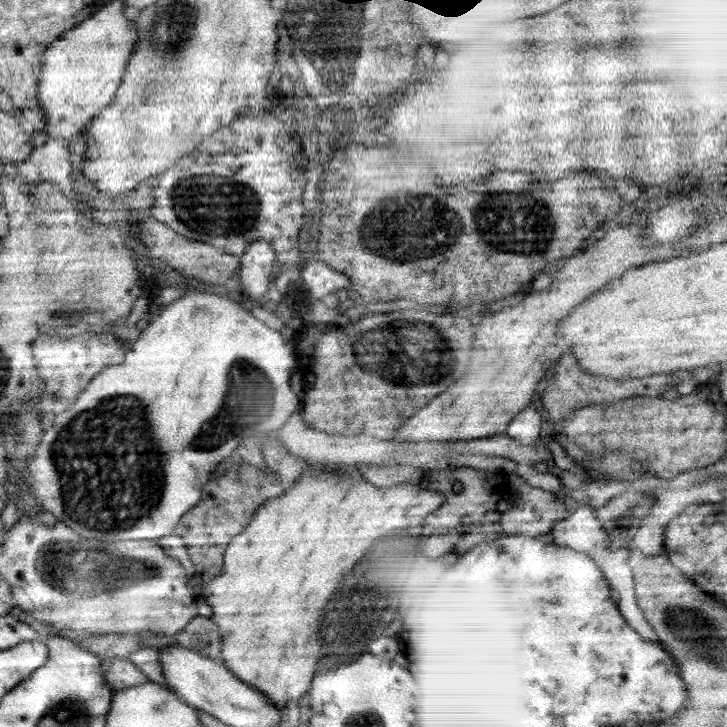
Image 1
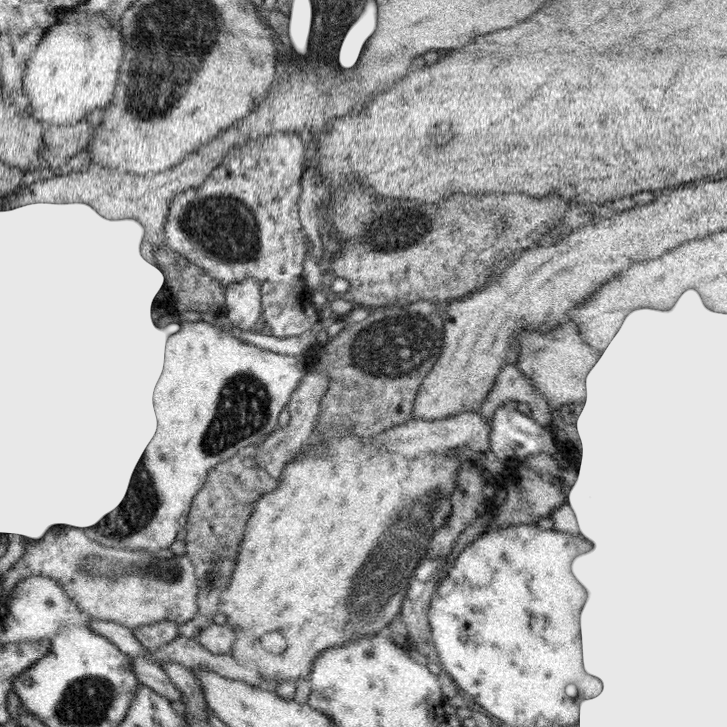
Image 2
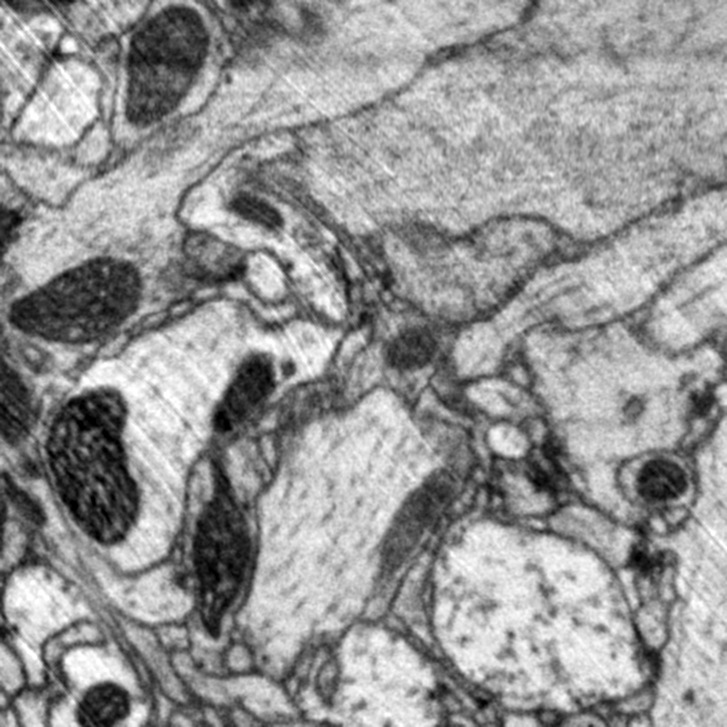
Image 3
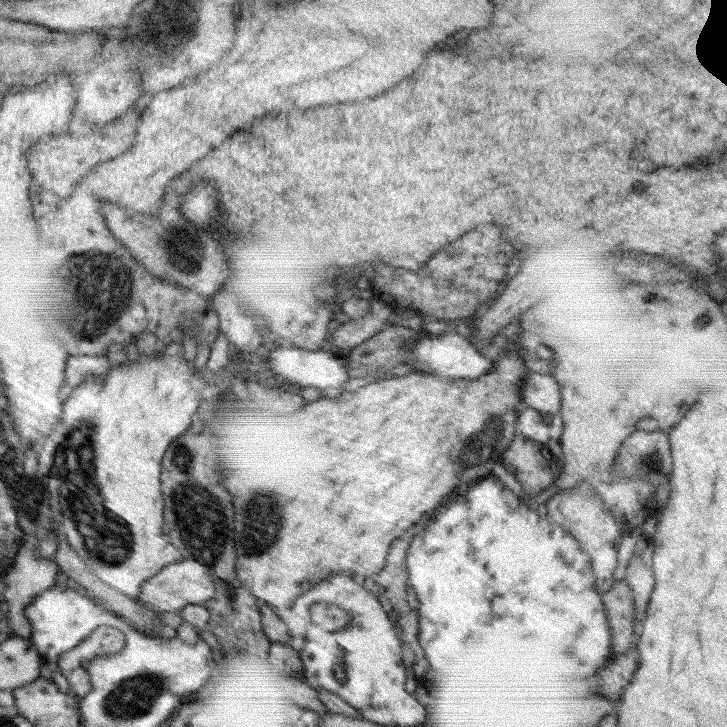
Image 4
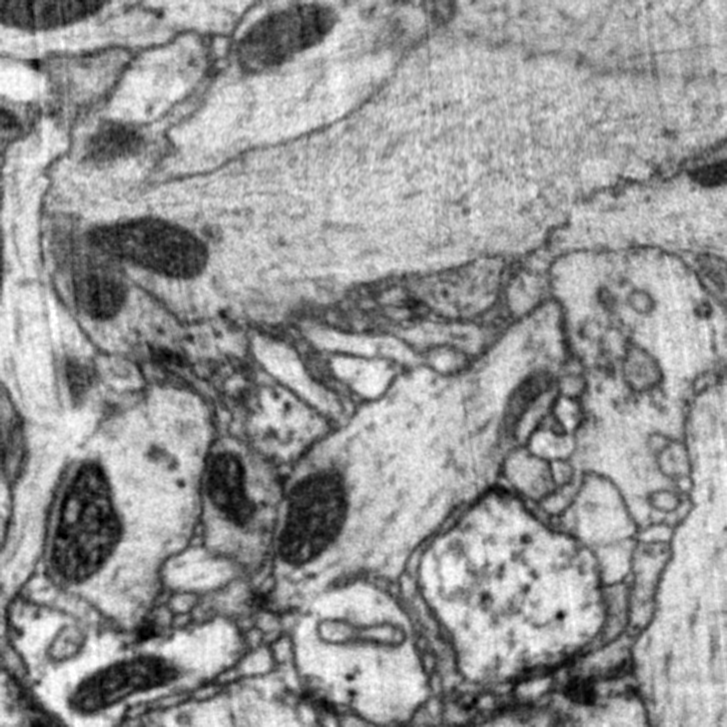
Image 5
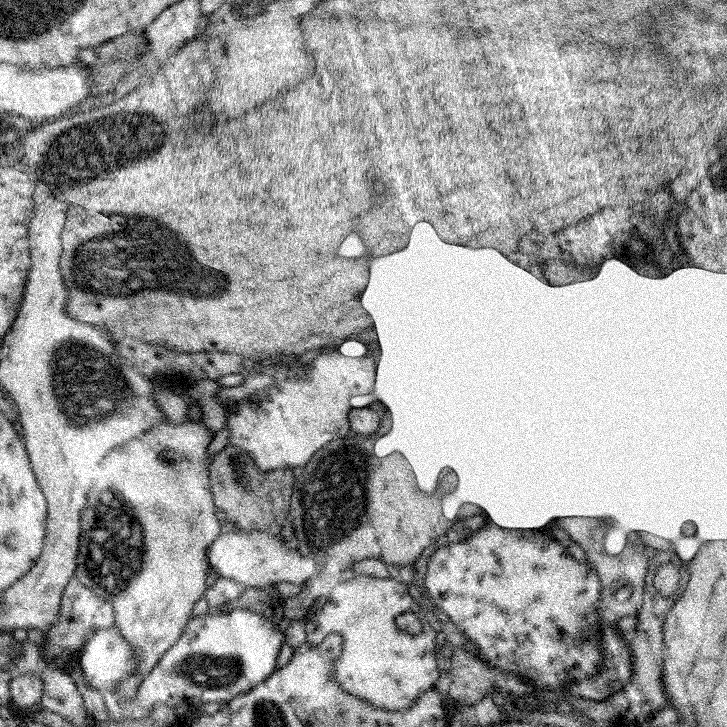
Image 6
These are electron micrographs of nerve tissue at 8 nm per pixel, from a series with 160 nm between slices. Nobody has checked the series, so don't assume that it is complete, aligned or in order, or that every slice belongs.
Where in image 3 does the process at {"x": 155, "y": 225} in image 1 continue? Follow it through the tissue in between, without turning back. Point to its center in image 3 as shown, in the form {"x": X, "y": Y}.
{"x": 219, "y": 258}

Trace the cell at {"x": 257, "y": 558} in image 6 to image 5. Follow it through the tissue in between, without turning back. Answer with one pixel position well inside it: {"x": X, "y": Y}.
{"x": 195, "y": 571}

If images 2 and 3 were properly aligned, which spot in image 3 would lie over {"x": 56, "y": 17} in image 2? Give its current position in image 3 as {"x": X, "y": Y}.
{"x": 61, "y": 41}

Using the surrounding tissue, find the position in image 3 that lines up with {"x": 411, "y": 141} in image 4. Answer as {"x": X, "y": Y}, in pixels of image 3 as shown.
{"x": 414, "y": 147}

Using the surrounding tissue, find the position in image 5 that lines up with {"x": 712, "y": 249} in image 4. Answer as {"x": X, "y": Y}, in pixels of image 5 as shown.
{"x": 705, "y": 249}

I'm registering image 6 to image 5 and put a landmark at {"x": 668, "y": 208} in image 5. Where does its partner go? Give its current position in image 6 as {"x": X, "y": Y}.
{"x": 671, "y": 217}

